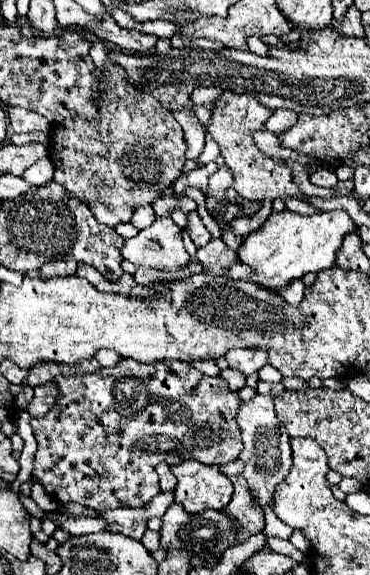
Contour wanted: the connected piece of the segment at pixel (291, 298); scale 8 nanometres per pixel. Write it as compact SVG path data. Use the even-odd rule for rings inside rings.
M293 280L285 290L281 290L279 294L293 306L297 306L301 300L303 300L303 290L305 290L305 286L303 286L303 282L301 280Z

